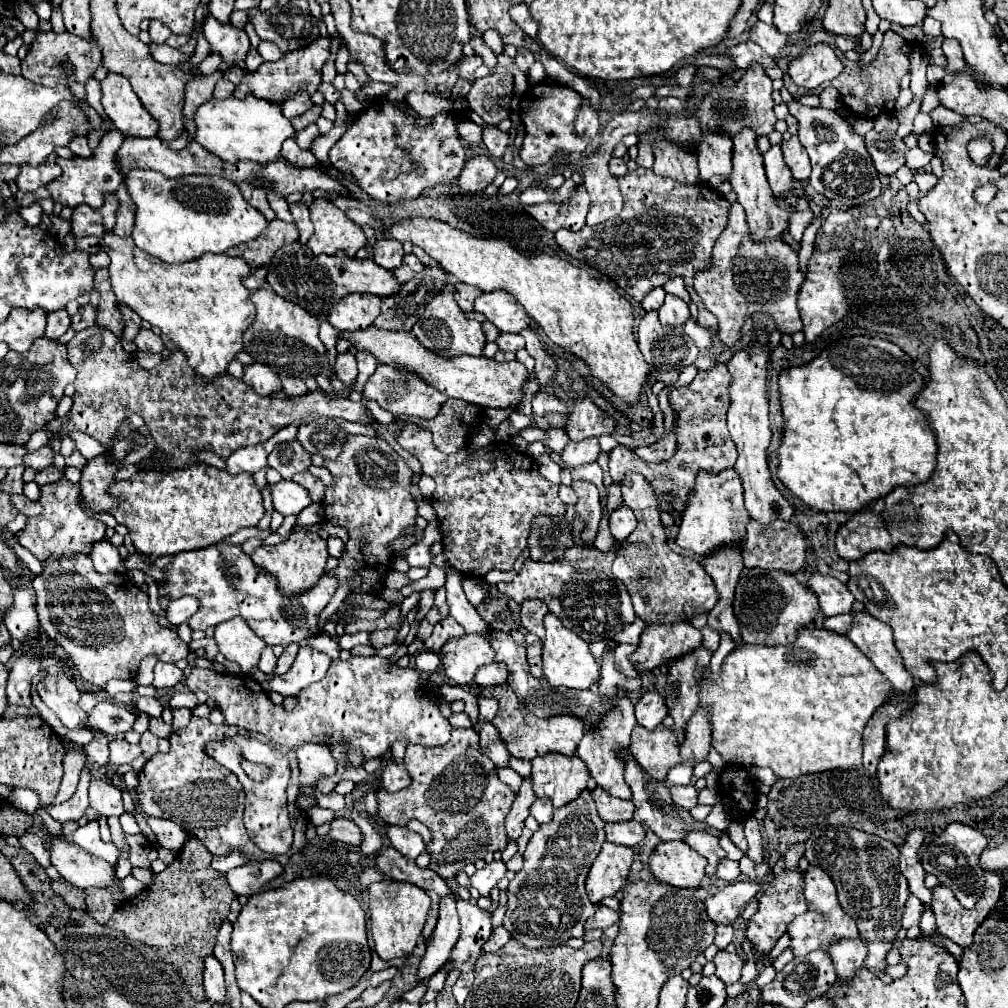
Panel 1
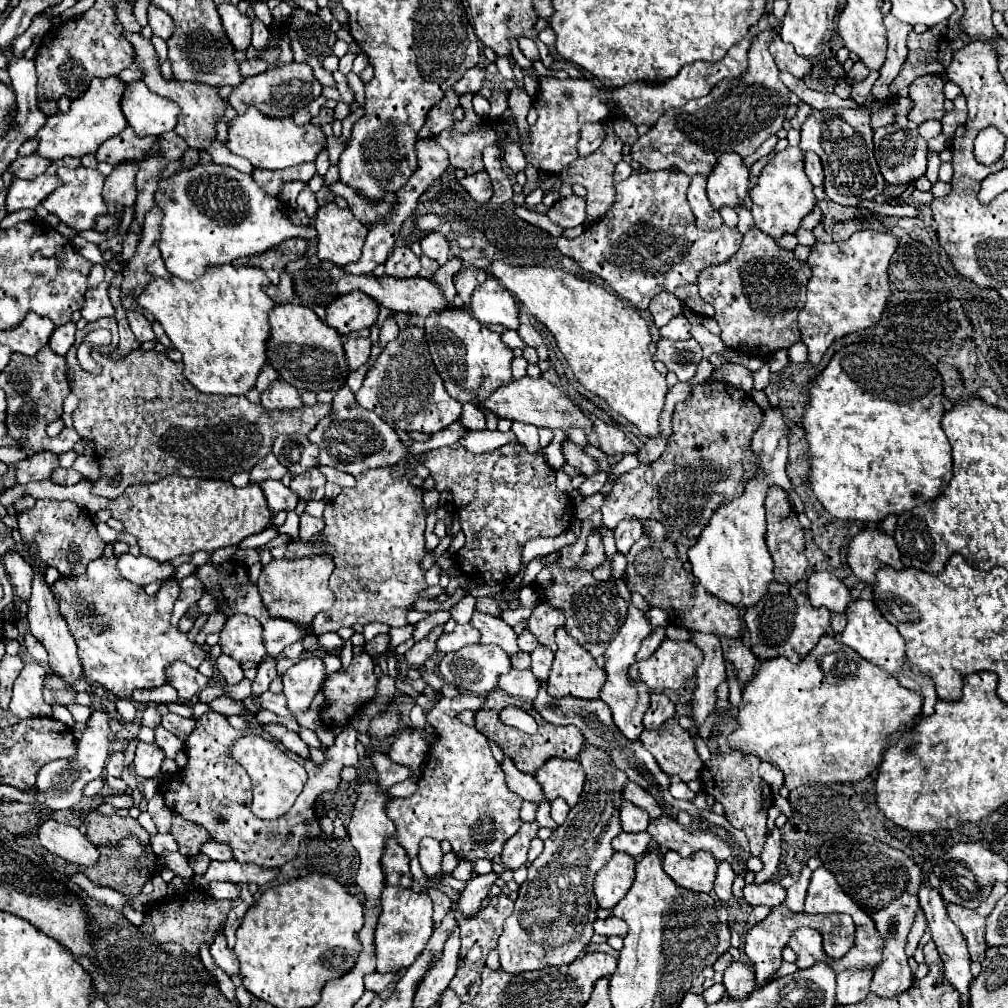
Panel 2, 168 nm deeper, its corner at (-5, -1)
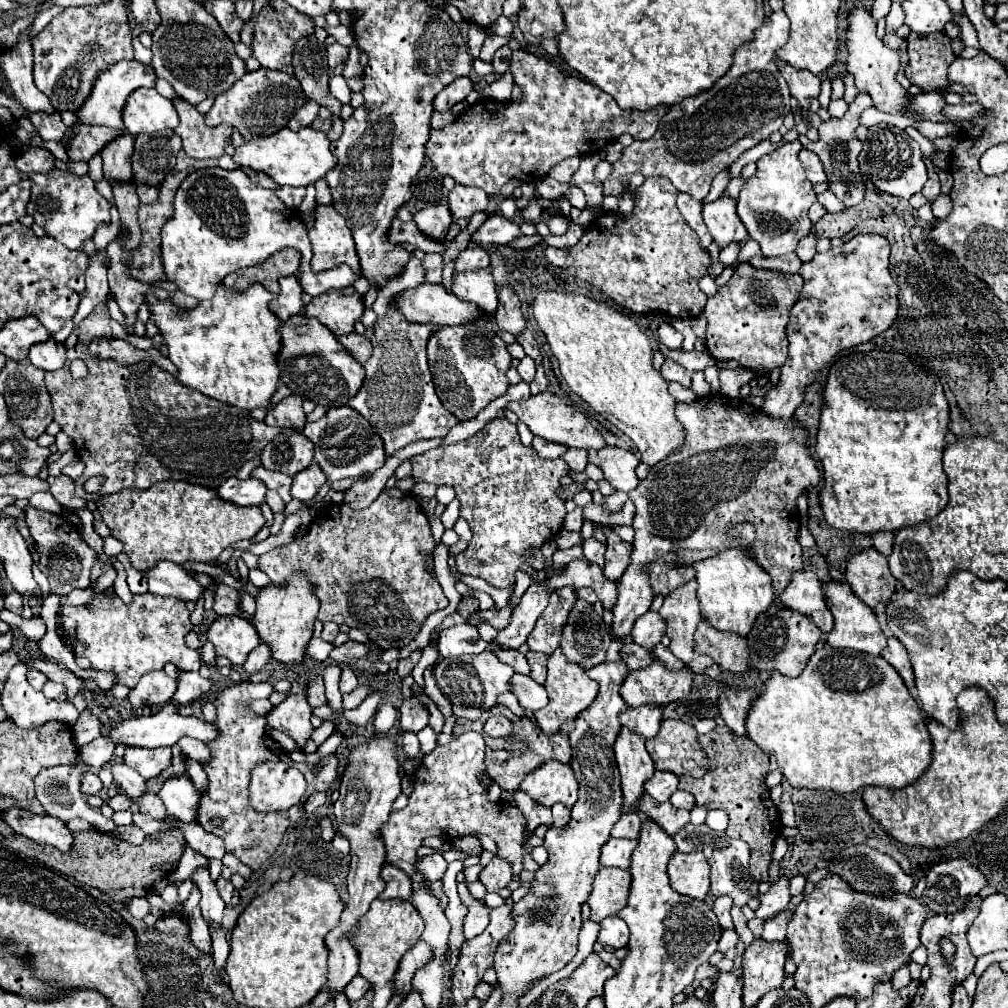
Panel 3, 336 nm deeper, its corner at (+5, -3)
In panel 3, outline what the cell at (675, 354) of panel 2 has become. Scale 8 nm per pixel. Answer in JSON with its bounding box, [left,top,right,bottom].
[661,357,689,387]

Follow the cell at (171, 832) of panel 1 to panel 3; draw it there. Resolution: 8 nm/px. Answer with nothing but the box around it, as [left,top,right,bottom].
[139,793,167,819]

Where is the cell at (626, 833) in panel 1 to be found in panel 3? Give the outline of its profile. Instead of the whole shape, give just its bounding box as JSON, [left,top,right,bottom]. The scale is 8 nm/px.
[601,837,637,869]

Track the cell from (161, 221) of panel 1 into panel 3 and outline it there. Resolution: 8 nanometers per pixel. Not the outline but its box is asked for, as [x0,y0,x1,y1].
[161,167,361,299]

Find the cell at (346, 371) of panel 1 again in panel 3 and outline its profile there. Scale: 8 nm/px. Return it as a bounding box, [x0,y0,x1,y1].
[339,333,371,363]

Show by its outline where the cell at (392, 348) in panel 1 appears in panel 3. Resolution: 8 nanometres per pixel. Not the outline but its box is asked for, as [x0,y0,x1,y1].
[507,391,605,449]

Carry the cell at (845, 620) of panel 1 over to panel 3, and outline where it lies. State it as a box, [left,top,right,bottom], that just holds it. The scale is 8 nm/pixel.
[811,611,833,633]

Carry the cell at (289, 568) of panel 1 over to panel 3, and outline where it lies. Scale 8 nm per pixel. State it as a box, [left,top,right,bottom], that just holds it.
[253,573,319,663]

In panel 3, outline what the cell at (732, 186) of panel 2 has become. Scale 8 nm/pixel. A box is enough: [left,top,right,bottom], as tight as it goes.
[703,195,747,247]

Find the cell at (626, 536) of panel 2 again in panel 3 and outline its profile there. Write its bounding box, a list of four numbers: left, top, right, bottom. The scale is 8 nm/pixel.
[603,537,633,581]

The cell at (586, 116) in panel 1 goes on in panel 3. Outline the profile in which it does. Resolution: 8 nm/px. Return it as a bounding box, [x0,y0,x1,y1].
[549,157,581,181]

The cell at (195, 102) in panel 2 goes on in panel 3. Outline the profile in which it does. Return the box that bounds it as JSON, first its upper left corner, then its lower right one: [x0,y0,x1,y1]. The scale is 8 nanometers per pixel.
[173,97,231,159]

